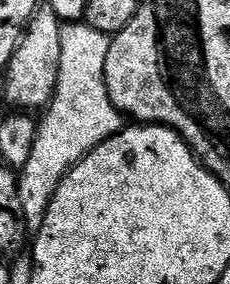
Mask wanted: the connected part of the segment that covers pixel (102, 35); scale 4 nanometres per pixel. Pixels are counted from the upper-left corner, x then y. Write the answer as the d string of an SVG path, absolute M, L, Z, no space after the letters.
M85 25L83 28L75 28L75 36L71 36L71 68L67 68L67 60L63 60L63 68L57 66L57 82L51 95L51 101L42 109L35 126L33 138L33 150L29 150L29 159L25 166L18 169L19 193L21 194L21 211L25 213L28 229L34 230L41 226L41 217L49 206L49 198L57 190L61 178L74 164L89 150L99 145L100 137L95 132L102 133L103 127L107 130L118 131L123 124L122 113L113 106L109 94L105 90L105 54L109 43L108 33L101 30L93 30L93 26Z

